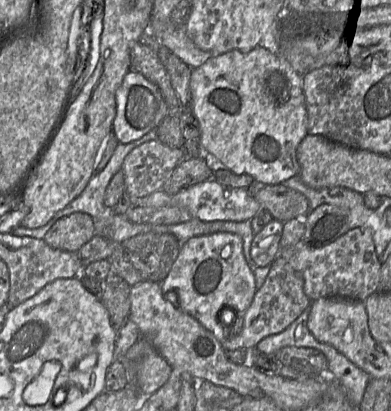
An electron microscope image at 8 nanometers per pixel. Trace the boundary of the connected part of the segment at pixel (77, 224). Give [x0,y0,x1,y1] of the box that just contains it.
[44,212,96,252]

